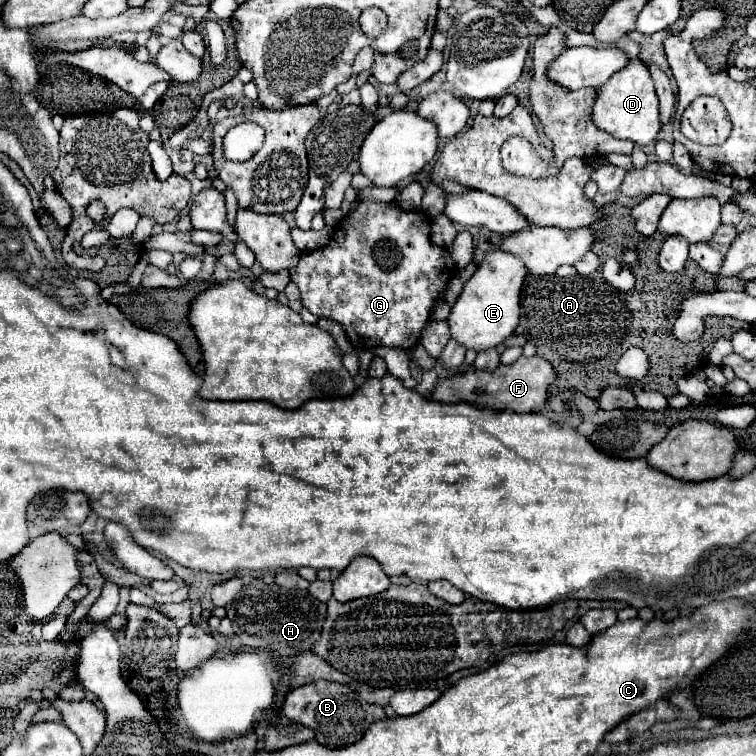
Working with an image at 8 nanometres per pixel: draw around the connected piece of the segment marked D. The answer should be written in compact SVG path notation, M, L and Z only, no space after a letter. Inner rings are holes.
M638 58L630 60L624 70L616 72L602 88L598 88L598 96L592 108L592 120L600 130L612 134L614 138L632 140L638 146L656 140L656 134L660 132L658 96L650 70L644 62L638 62Z

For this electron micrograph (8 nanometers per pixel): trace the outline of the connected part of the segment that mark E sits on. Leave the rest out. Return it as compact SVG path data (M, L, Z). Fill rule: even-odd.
M494 250L480 264L476 274L464 284L452 312L448 316L450 336L458 346L466 350L490 350L498 348L520 322L520 288L526 276L524 262L508 252Z

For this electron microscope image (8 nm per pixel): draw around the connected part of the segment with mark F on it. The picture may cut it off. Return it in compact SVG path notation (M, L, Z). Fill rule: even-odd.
M520 356L514 364L500 364L494 372L480 372L470 370L460 376L452 376L444 380L434 392L432 398L448 404L476 404L476 406L488 406L492 410L514 410L514 412L540 412L546 404L548 388L556 382L556 370L550 362L546 362L540 356Z

